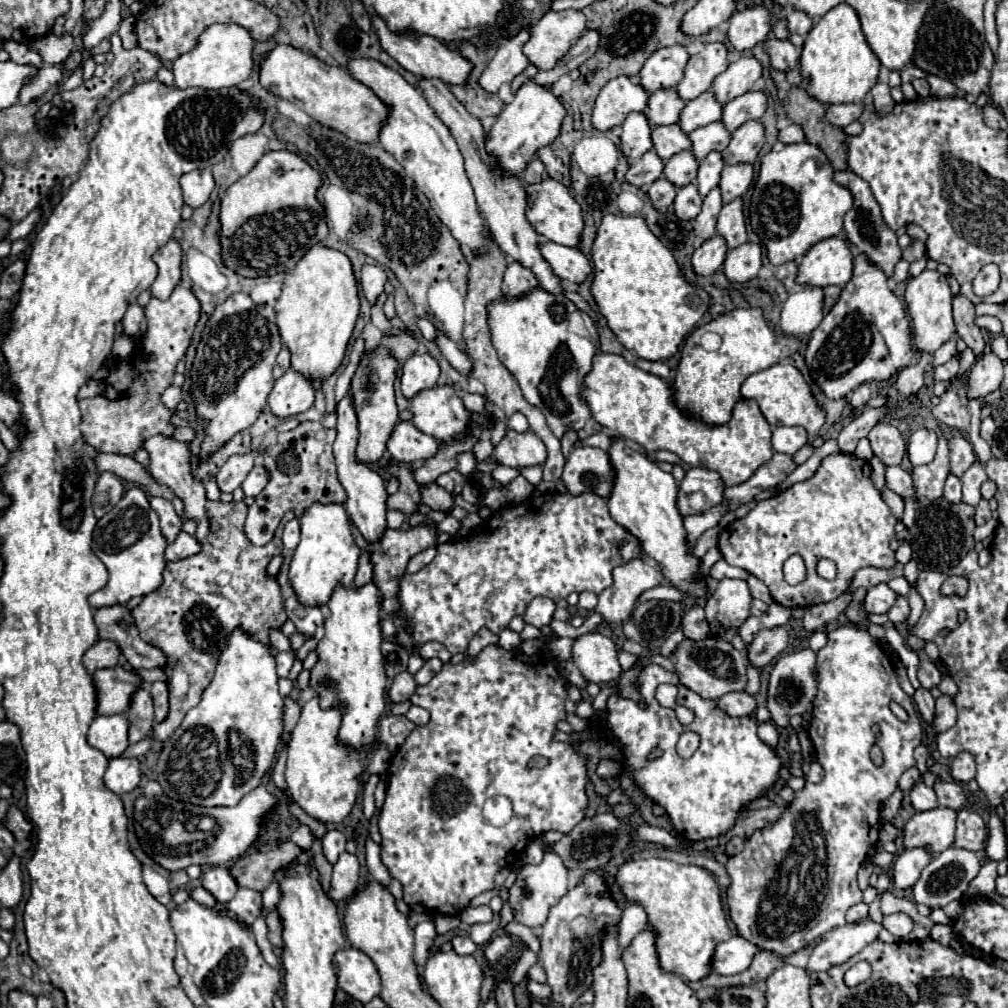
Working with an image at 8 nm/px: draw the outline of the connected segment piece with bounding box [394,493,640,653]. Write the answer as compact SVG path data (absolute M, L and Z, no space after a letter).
M570 493L530 497L520 505L508 505L498 511L482 531L464 539L442 543L430 565L418 573L402 577L398 597L404 615L414 625L414 633L406 633L404 621L394 617L398 629L396 639L410 649L416 649L416 645L426 641L438 641L450 653L464 653L470 639L482 627L488 627L494 633L504 631L514 615L526 613L526 607L534 597L560 601L572 591L602 593L612 583L612 569L638 555L640 545L636 537L610 517L608 505L602 497L594 497L592 493L584 493L582 497L574 497Z

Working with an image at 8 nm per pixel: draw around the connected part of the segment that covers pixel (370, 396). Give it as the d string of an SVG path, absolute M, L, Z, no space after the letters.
M378 345L372 351L362 355L358 369L352 377L350 397L360 425L360 439L358 439L356 453L358 453L358 461L362 463L374 463L386 453L388 439L392 437L392 431L400 421L396 399L394 399L396 371L398 371L398 361L392 357L392 353L386 347Z

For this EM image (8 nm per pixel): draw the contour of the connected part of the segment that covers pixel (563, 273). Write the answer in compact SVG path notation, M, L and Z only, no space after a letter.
M542 243L540 245L540 251L542 251L542 257L550 263L552 271L560 277L560 279L566 279L570 283L584 283L588 279L588 275L592 273L592 265L590 261L582 255L580 249L574 249L574 247L564 247L564 245L558 245L558 243Z

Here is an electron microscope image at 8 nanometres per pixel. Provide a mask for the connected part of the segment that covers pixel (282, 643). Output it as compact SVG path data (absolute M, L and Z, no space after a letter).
M272 631L270 633L270 643L274 645L276 651L290 651L290 639L282 631Z

